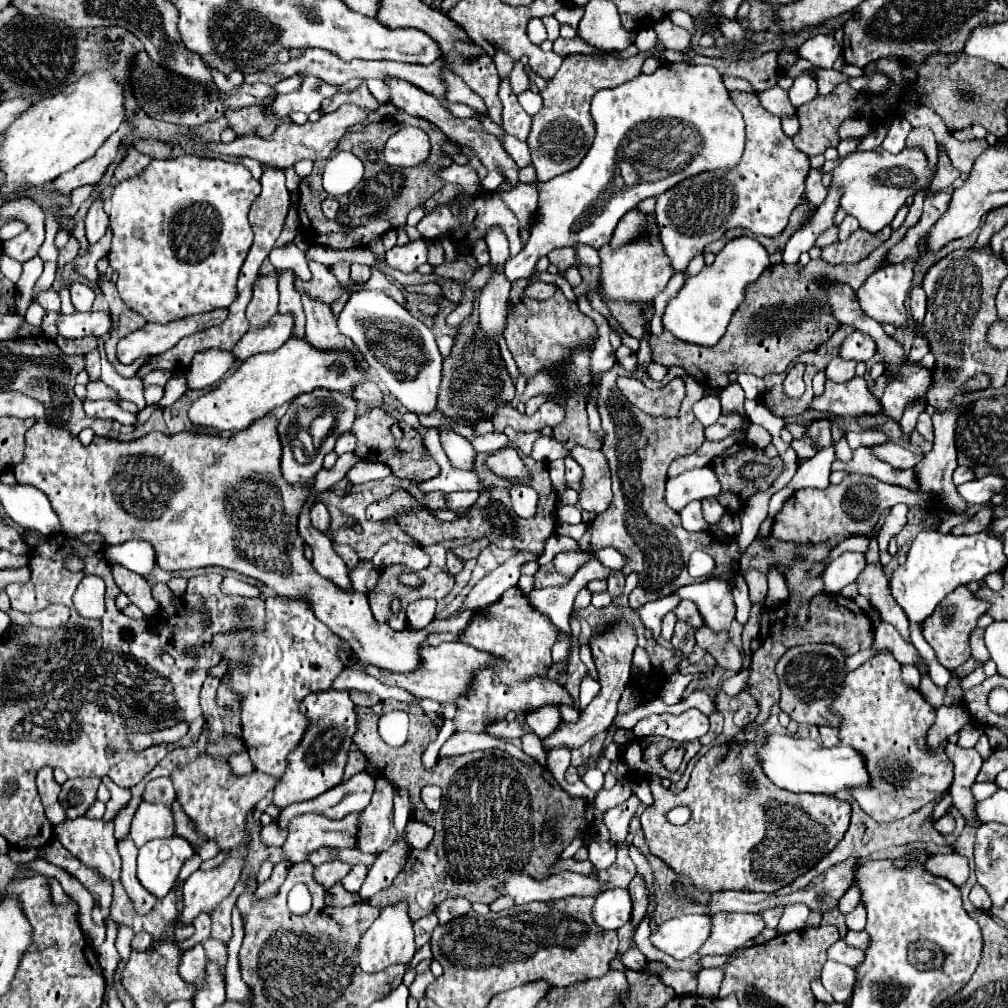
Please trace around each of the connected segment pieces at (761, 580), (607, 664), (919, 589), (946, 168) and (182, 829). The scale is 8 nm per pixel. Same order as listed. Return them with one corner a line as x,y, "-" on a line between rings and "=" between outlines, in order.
751,569
751,573
745,571
743,575
745,575
745,583
749,587
751,601
753,603
763,603
765,589
767,589
767,577
763,577
763,573
761,571
755,571
755,569
=
613,625
611,629
603,631
603,633
593,633
589,647
593,651
593,661
599,673
599,683
601,683
601,691
599,695
579,713
579,719
575,723
565,723
561,721
561,725
545,739
541,739
543,751
551,751
557,747
567,747
567,749
575,749
581,747
585,741
589,741
591,737
595,737
601,731
607,731
609,725
613,723
613,717
617,715
617,703
621,699
623,689
629,683
629,673
631,673
631,657
633,651
637,647
637,637
633,633
631,625
=
937,529
921,531
907,553
905,565
899,565
889,581
889,591
897,605
905,611
909,619
909,633
911,633
911,643
915,649
929,661
929,677
933,679
935,685
945,687
951,679
951,673
937,663
933,657
933,649
929,649
927,641
921,637
921,623
933,609
943,601
947,593
951,593
959,585
967,585
971,581
983,581
985,575
993,571
1001,571
1007,565
1007,557
1003,555
1003,545
1001,539
991,537
987,533
977,533
977,535
951,535
951,533
941,533
=
939,147
939,169
937,169
937,175
935,175
935,181
933,181
931,191
941,191
941,189
951,187
951,183
953,183
957,177
959,177
959,173
953,169
949,157
945,155
945,149
=
177,799
173,802
172,811
173,817
175,817
175,833
177,835
183,835
185,839
189,839
191,843
197,843
197,845
205,843
203,837
197,837
197,833
193,833
193,827
189,825
189,819
185,819
185,815
181,813
181,805

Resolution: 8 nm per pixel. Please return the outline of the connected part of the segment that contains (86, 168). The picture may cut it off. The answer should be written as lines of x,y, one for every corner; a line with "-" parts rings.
123,123
119,133
109,137
105,141
105,145
101,145
97,149
97,153
89,159
89,161
83,161
79,163
75,169
71,169
69,173
63,173
61,177
57,177
57,181
51,183
51,189
55,193
61,193
61,195
71,195
73,189
81,187
81,185
93,185
101,179
101,175
105,173
105,169
109,167
109,163
115,159
117,155
117,147
119,147
119,141
131,133
131,125
129,123

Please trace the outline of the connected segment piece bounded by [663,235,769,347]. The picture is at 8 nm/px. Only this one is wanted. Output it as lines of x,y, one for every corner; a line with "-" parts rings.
747,235
731,239
715,257
715,263
711,267
705,267
697,277
687,277
683,289
677,293
675,299
669,301
665,309
663,327
681,341
705,347
715,345
725,335
733,311
741,305
745,297
745,285
757,281
757,277
767,267
769,253
759,241

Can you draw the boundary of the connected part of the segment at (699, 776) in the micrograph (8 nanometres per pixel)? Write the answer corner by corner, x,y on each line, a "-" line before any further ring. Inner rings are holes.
757,741
711,747
703,757
699,757
683,793
671,793
661,785
659,777
649,777
655,801
641,815
641,825
649,849
677,873
691,875
699,889
711,889
711,893
727,889
775,893
817,865
817,861
821,861
821,857
825,857
825,853
829,853
841,841
845,829
849,827
851,805
847,801
841,801
833,795
795,795
787,793
785,789
775,789
775,785
767,781
765,773
757,769
757,761
753,761
753,745
757,745
-
677,805
691,807
691,819
679,827
671,825
665,817
665,813

